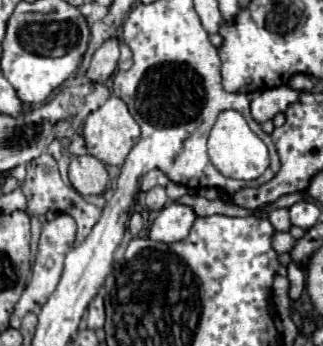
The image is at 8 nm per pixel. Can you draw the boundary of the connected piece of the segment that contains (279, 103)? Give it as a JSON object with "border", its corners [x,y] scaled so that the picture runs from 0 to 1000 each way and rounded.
{"border":[[[892,246],[817,257],[805,269],[805,280],[793,280],[774,303],[780,309],[780,338],[786,338],[786,350],[799,350],[811,361],[811,355],[836,350],[854,327],[879,327],[923,286],[929,286],[929,269],[898,257]]]}

